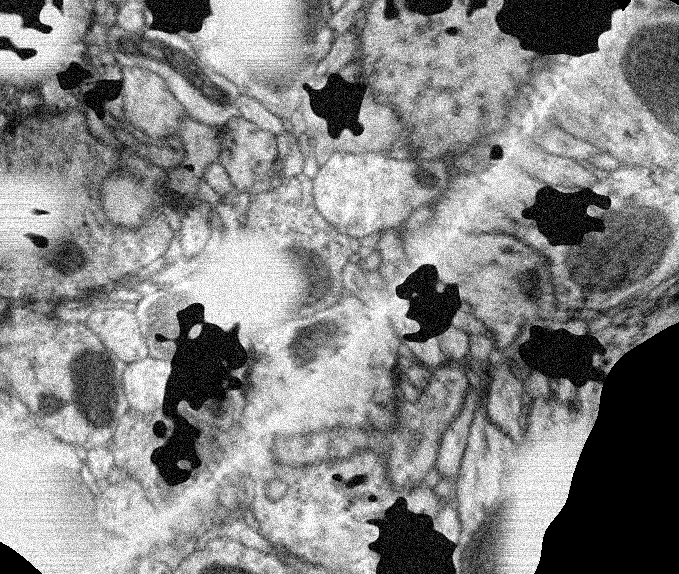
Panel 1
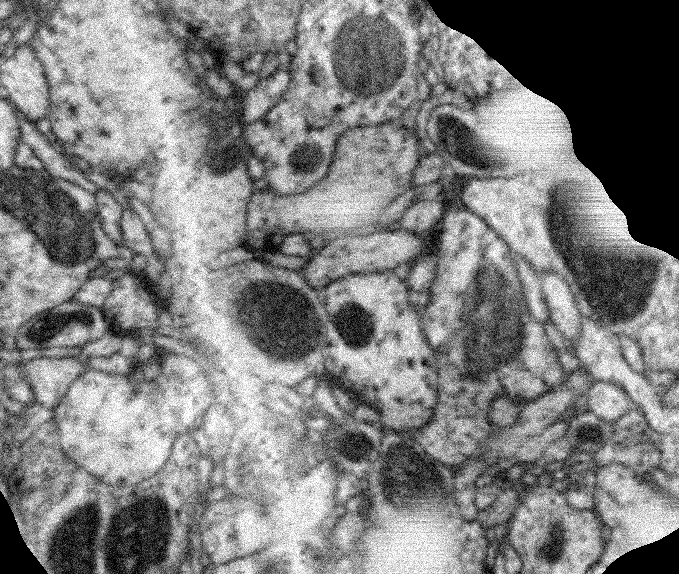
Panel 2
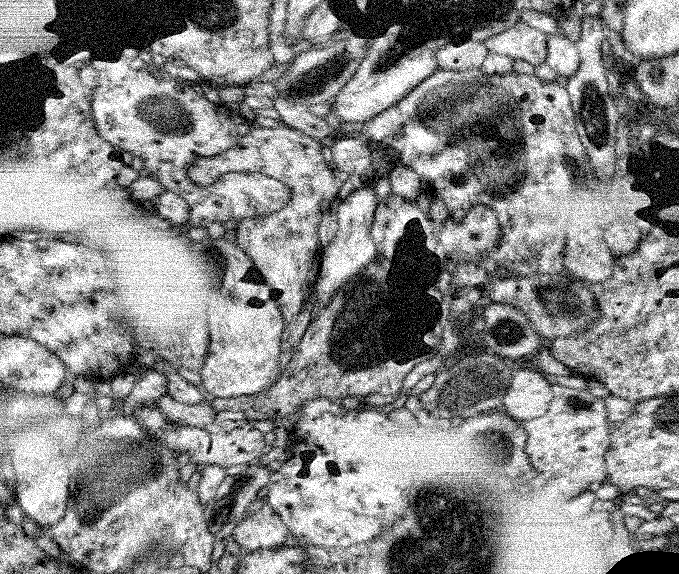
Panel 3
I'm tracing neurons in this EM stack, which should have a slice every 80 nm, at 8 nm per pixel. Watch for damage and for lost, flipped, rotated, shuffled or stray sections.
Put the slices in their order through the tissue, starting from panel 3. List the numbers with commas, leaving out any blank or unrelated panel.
3, 2, 1

